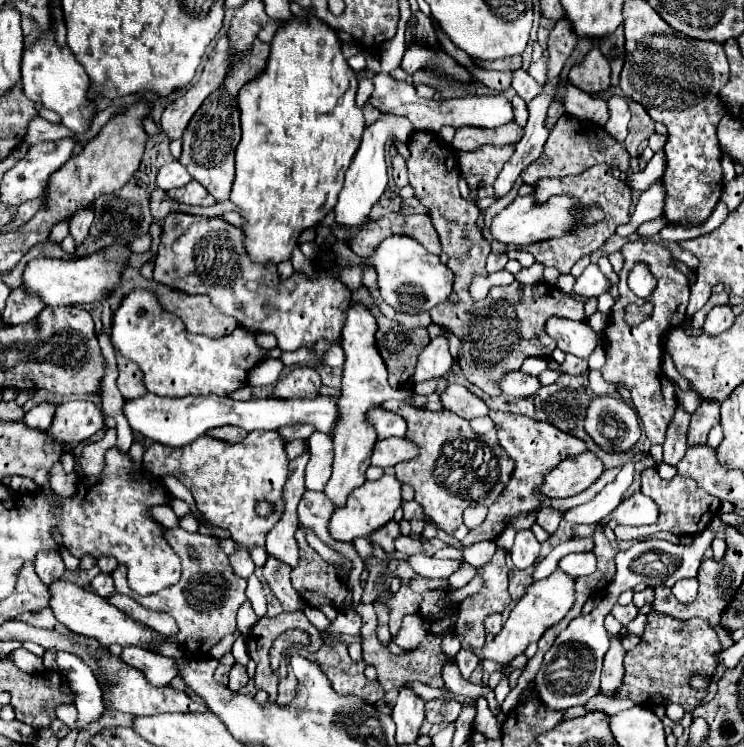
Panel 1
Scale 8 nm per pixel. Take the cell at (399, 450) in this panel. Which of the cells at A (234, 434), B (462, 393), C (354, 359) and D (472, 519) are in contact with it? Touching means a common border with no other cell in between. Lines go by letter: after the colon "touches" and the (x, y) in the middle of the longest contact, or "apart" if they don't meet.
A: apart
B: apart
C: touches (372, 451)
D: apart

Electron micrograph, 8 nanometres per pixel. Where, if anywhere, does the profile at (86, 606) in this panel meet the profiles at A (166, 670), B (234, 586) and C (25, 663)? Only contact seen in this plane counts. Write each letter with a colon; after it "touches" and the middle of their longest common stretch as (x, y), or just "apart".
A: touches (150, 651)
B: touches (175, 642)
C: apart

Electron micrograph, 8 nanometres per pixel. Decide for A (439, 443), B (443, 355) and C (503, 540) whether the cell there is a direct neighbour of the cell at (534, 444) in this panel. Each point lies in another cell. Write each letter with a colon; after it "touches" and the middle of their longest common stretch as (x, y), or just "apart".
A: touches (513, 469)
B: apart
C: touches (500, 532)

